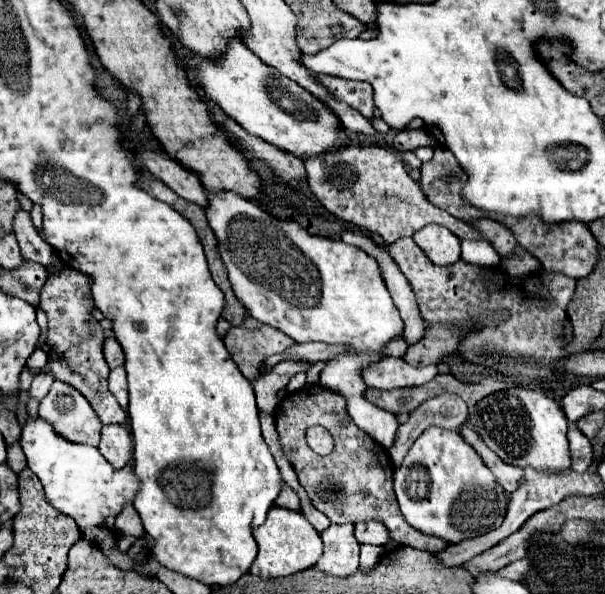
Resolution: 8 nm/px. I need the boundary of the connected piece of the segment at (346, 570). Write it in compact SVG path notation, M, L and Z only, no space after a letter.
M331 524L321 532L321 540L325 552L317 562L317 570L339 578L347 578L357 572L359 542L353 536L353 524Z

